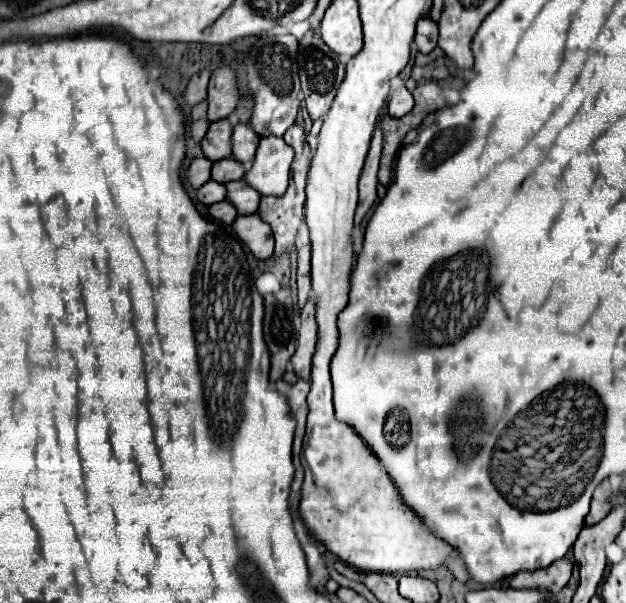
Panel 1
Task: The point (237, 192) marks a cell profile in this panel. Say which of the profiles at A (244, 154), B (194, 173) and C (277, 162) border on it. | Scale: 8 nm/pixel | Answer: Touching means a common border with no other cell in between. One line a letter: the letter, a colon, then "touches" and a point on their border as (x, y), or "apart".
A: apart
B: apart
C: touches (252, 186)

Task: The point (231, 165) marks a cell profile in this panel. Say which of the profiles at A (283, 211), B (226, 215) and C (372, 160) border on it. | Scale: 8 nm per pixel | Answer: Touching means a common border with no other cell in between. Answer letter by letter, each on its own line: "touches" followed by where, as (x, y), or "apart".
A: apart
B: apart
C: apart

